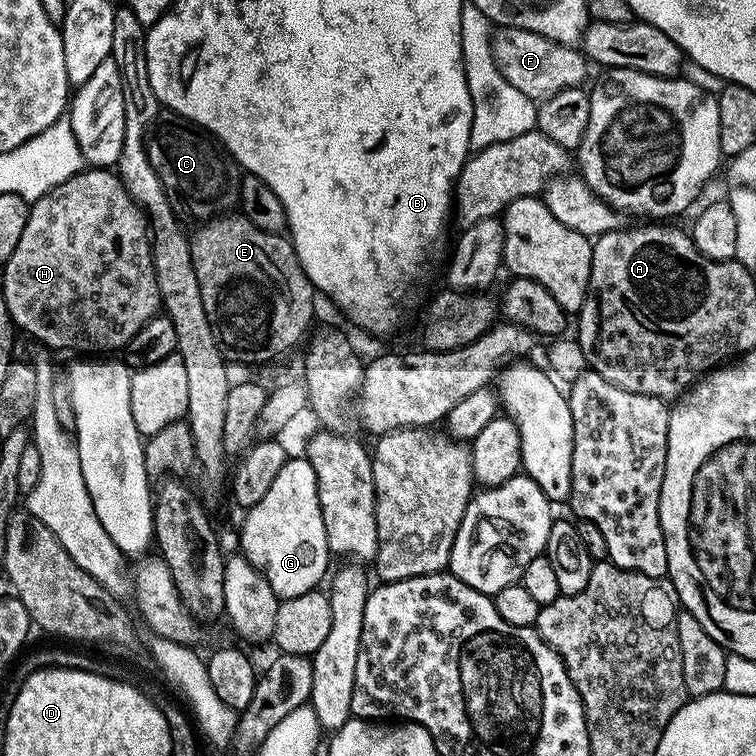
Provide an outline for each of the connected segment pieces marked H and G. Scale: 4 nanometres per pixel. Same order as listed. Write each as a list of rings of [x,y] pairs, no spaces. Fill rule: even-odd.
[[[89,167],[81,170],[74,178],[62,182],[54,190],[50,190],[45,196],[31,201],[26,218],[26,226],[22,230],[22,238],[18,238],[18,246],[14,254],[2,266],[4,272],[4,292],[2,298],[8,307],[8,315],[11,316],[13,325],[20,328],[28,336],[33,336],[37,345],[44,345],[49,350],[56,348],[69,348],[76,354],[112,354],[115,350],[122,350],[150,322],[162,308],[162,297],[156,281],[156,271],[152,265],[152,241],[150,239],[150,221],[140,205],[130,198],[126,186],[115,171],[106,168]]]
[[[289,458],[282,470],[278,470],[278,478],[274,478],[270,491],[262,497],[262,502],[247,509],[243,516],[239,551],[250,566],[264,576],[280,600],[298,598],[298,594],[306,594],[321,587],[320,579],[328,568],[330,553],[326,542],[326,526],[322,522],[322,510],[318,502],[318,478],[314,478],[314,466],[310,466],[306,458]]]

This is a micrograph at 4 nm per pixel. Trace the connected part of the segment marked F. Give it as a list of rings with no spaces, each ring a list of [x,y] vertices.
[[[500,26],[491,33],[491,38],[493,60],[502,76],[535,102],[549,100],[562,90],[579,88],[585,83],[590,64],[583,51],[575,47],[559,44],[525,28]]]

